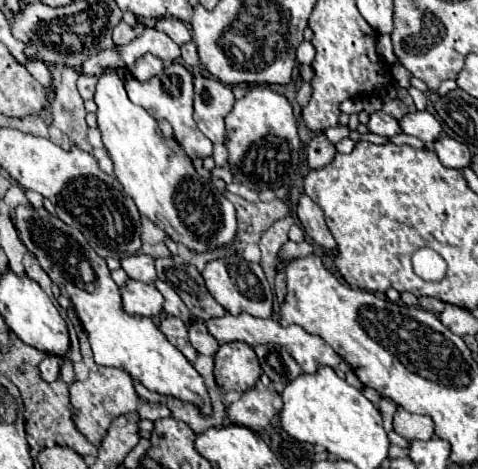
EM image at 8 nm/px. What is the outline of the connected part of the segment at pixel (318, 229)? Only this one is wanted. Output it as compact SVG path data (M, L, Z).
M300 195L298 205L296 205L296 215L298 215L304 231L306 231L318 245L322 245L326 251L334 251L334 249L336 249L336 241L334 241L332 233L328 231L328 227L326 227L326 223L324 223L322 209L320 209L308 195Z

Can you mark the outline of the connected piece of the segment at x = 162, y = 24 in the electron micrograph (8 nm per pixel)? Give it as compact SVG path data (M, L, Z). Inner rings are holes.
M164 17L164 19L158 19L154 27L160 29L160 31L164 31L164 33L168 33L178 45L184 45L184 43L192 41L192 33L190 33L190 29L188 29L180 19Z

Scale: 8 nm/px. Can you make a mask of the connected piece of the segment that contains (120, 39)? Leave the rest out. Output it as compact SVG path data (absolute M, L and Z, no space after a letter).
M120 21L120 25L116 25L116 29L114 29L112 37L114 37L116 45L126 45L126 43L134 41L136 37L140 37L140 33L142 33L144 29L146 29L146 25L144 25L144 23L140 23L140 21L138 21L138 25L136 25L136 27L132 27L132 25L128 25L128 23Z

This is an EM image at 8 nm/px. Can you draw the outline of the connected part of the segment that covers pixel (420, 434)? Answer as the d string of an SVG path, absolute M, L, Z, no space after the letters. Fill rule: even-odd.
M398 407L398 411L394 413L392 425L394 425L394 431L408 441L412 441L412 439L426 441L434 435L434 423L428 415L416 415L402 407Z

